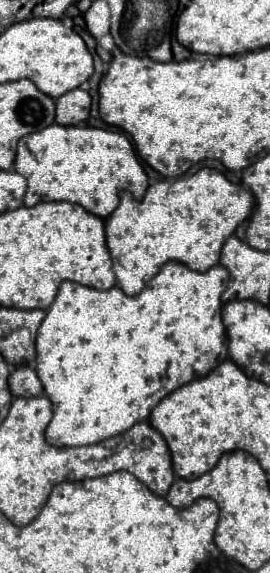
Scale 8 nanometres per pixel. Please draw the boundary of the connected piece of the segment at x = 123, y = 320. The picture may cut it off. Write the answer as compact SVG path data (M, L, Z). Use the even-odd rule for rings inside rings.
M177 261L165 263L163 269L151 279L151 285L145 287L139 295L133 295L133 297L125 295L117 287L99 291L99 289L85 287L85 285L79 285L79 283L73 283L73 281L63 281L61 287L59 287L59 293L57 293L57 297L53 301L53 305L47 309L47 317L43 319L43 323L41 323L39 331L37 331L37 339L35 339L35 345L37 345L37 365L35 365L35 371L37 371L37 377L43 383L45 395L53 403L53 419L51 419L51 423L45 429L47 441L51 445L55 445L55 447L77 447L77 445L101 443L101 441L105 441L109 437L125 433L137 421L147 419L151 409L165 395L169 395L177 387L181 387L181 385L185 385L185 383L189 383L189 381L193 381L193 379L197 379L201 375L207 375L223 359L227 359L227 335L225 335L225 327L223 327L223 321L221 321L221 313L219 313L221 311L221 293L225 291L227 281L229 281L229 273L227 273L227 269L223 269L223 265L215 265L209 271L199 273L199 271L193 271L187 265L177 263Z

